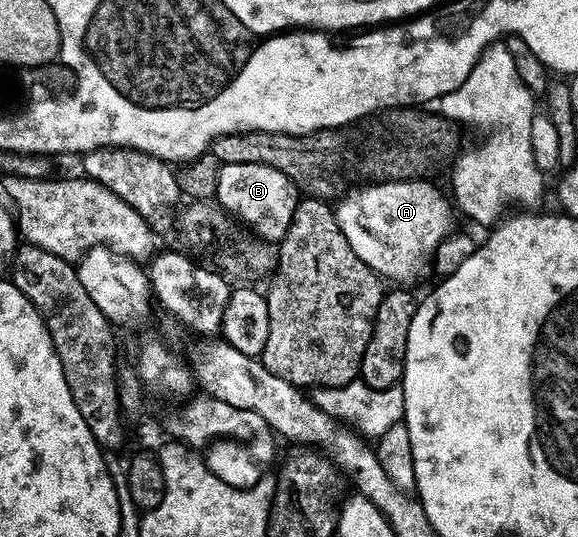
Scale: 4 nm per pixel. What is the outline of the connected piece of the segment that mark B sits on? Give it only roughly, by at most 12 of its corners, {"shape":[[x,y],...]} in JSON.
{"shape":[[273,166],[220,167],[214,199],[260,240],[279,242],[297,189]]}

